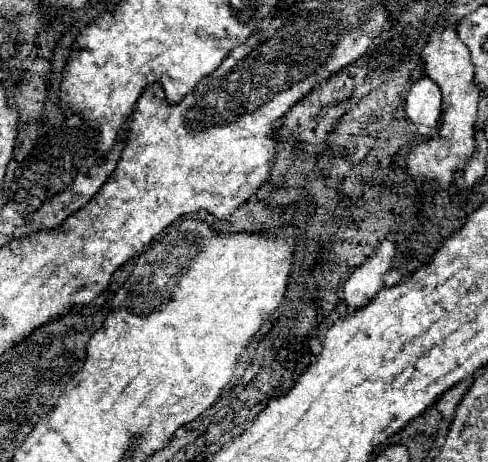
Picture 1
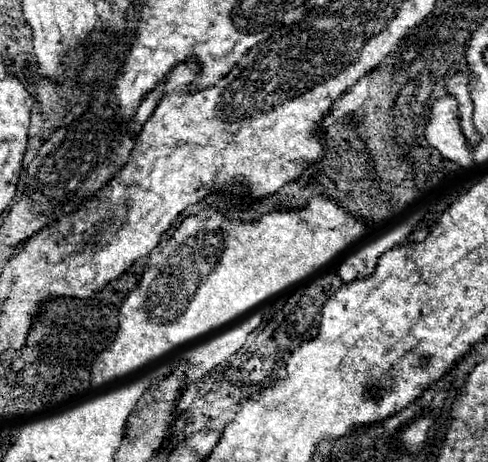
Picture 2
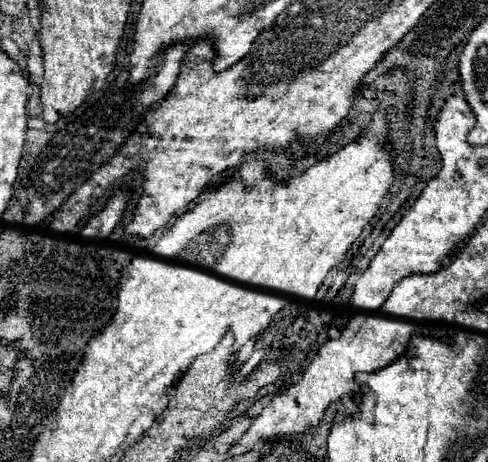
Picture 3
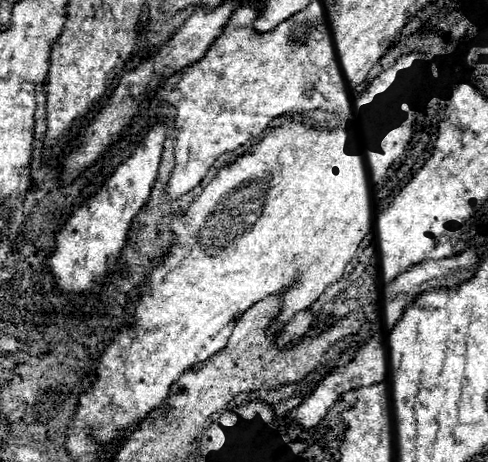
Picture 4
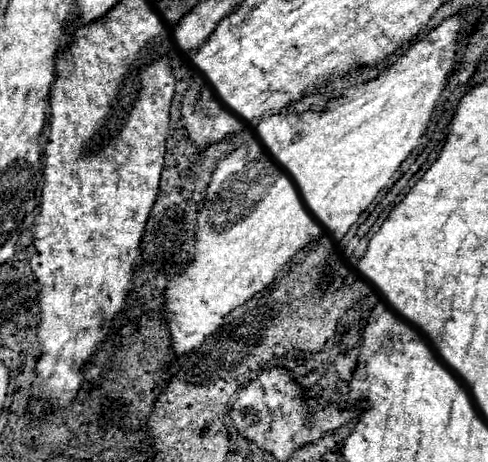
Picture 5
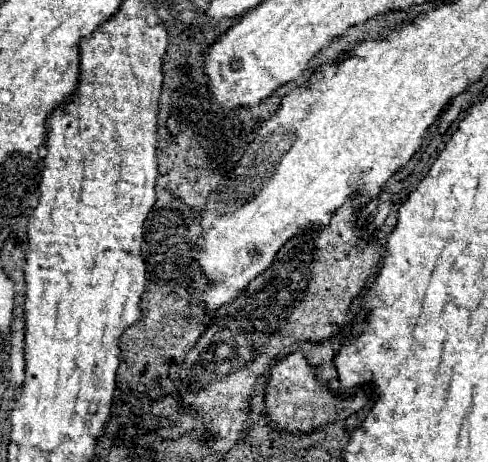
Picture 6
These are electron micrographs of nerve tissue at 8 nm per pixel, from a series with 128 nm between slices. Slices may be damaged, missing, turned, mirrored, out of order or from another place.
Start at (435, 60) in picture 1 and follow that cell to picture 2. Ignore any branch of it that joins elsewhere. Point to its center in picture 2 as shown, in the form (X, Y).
(459, 86)

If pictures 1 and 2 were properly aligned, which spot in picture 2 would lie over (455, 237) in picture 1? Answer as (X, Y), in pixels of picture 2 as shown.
(444, 215)

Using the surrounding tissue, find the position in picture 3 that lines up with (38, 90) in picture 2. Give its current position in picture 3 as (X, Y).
(31, 90)

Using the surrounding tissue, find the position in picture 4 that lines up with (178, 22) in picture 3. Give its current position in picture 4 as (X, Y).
(192, 11)

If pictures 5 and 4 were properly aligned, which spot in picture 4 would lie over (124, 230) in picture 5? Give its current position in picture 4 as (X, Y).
(124, 236)

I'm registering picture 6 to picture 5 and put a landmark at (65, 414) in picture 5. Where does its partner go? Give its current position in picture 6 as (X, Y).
(59, 418)

